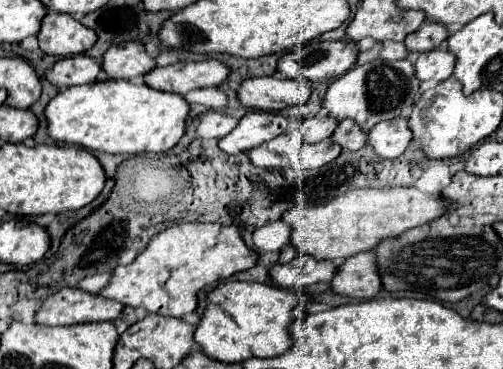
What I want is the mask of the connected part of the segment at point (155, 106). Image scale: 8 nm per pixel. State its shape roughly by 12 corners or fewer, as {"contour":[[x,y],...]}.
{"contour":[[130,80],[66,88],[46,108],[62,144],[172,150],[190,104]]}

